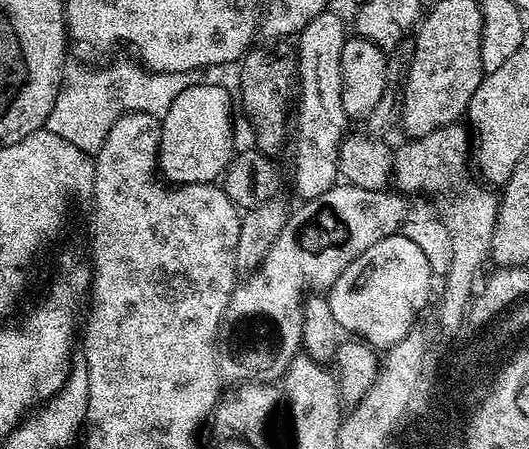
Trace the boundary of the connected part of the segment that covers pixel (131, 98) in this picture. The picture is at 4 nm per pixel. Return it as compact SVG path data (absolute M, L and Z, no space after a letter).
M120 59L105 67L69 66L64 73L64 82L60 85L58 101L54 109L50 109L46 130L62 137L62 141L70 141L70 145L76 145L78 149L94 153L102 149L102 141L118 117L130 113L150 113L163 117L174 97L178 97L182 89L192 86L194 82L191 74L153 73L139 62L129 59Z

